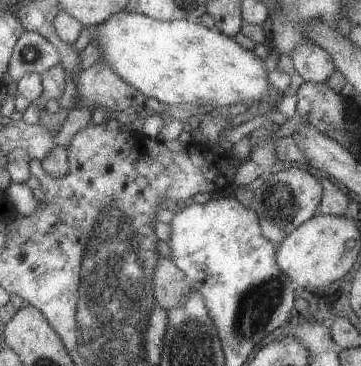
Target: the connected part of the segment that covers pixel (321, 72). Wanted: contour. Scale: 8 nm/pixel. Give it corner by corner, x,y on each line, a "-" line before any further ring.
304,42
296,48
292,60
300,76
312,84
326,85
327,80
338,71
330,54
314,42

